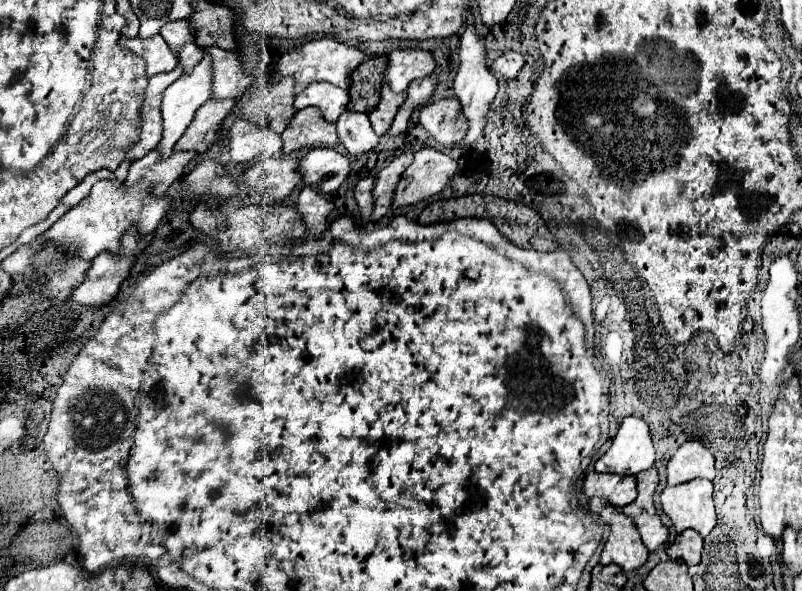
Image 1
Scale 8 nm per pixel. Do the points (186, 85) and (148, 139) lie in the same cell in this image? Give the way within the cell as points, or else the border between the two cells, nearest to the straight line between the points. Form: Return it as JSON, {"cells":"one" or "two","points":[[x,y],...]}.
{"cells":"two","points":[[156,149],[157,144],[159,144],[162,138],[160,105],[163,92],[182,75]]}

